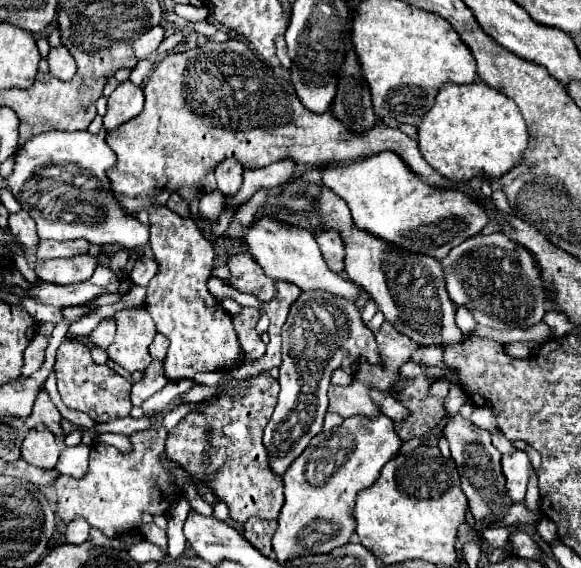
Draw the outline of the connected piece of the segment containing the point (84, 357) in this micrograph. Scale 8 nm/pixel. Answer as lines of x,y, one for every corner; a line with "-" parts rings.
64,340
58,348
54,370
58,378
58,392
68,408
86,412
94,422
110,422
130,414
130,380
114,372
110,366
98,366
92,360
90,348
86,344
78,340

